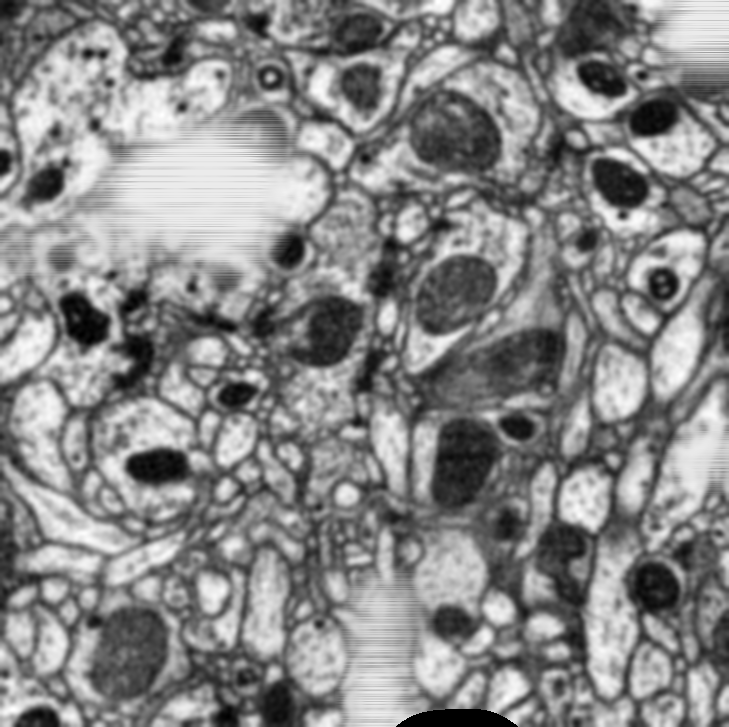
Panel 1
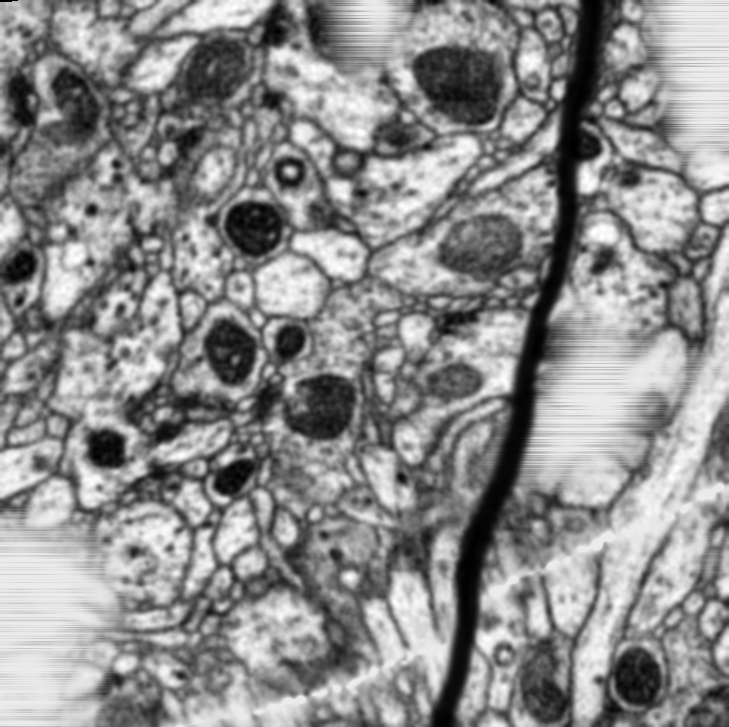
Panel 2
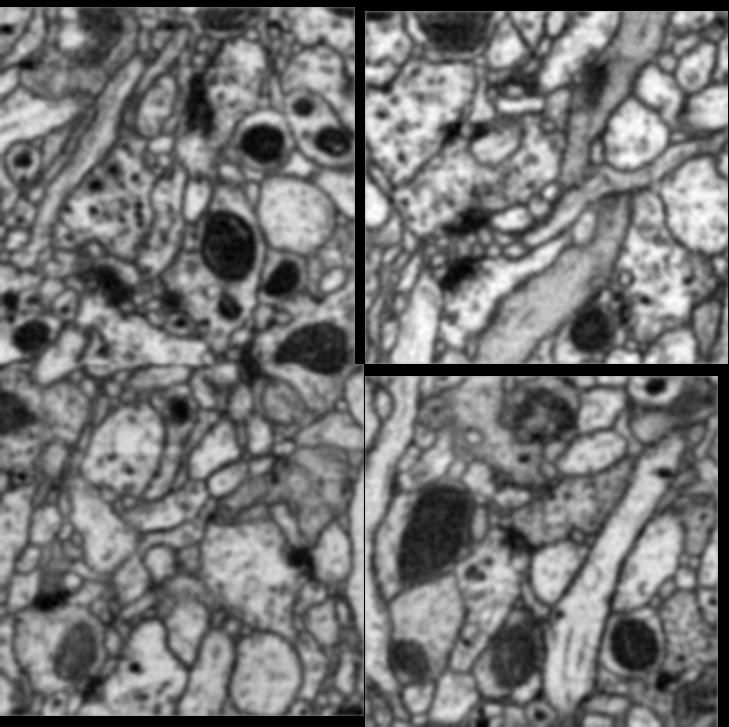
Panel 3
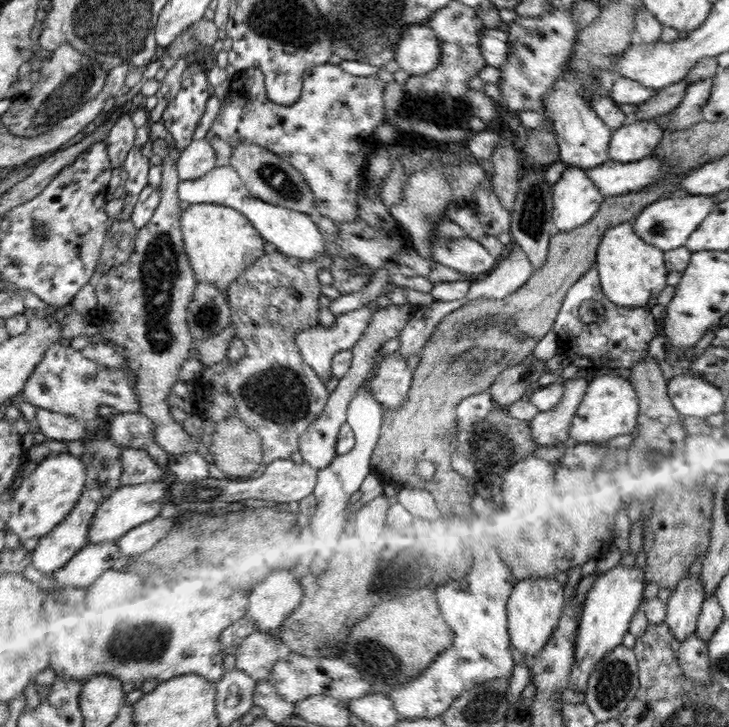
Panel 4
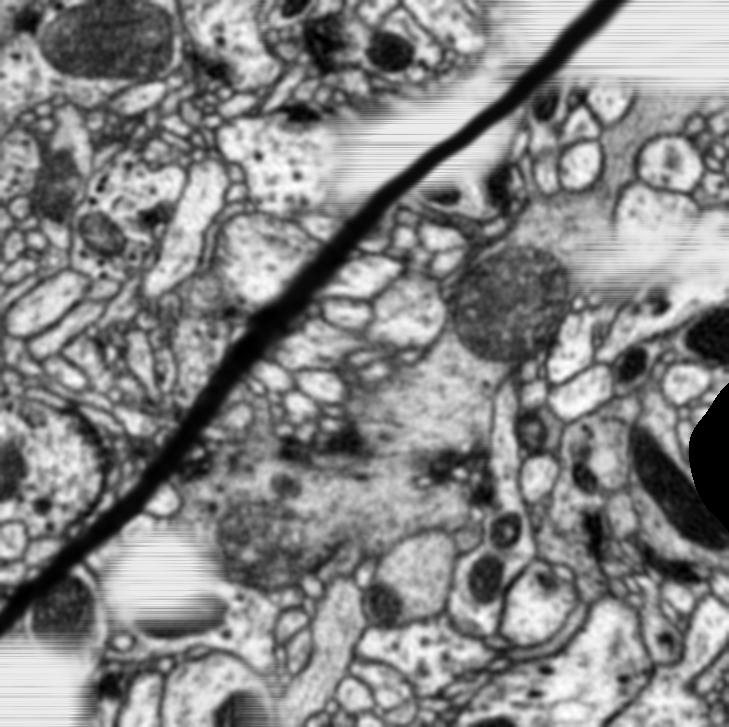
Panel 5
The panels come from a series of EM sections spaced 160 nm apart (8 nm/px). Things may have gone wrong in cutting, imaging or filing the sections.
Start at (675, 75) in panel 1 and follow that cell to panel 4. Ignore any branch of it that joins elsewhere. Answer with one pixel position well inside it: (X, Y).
(688, 113)

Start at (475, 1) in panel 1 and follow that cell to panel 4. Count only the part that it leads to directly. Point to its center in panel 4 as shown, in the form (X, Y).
(419, 50)

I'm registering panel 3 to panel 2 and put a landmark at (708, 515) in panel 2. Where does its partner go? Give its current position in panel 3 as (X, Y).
(697, 487)

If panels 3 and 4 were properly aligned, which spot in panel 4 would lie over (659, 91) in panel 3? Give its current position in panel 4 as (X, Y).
(603, 148)

